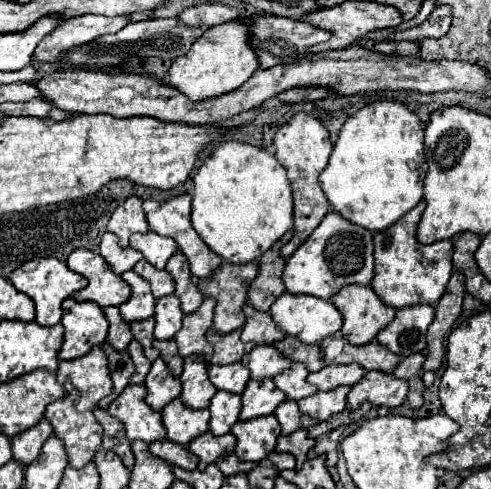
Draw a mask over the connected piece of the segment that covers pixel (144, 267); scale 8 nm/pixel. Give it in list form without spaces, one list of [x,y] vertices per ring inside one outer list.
[[[145,258],[139,264],[135,264],[133,270],[151,284],[151,290],[153,290],[155,298],[161,298],[161,296],[167,296],[167,294],[175,292],[175,282],[173,282],[171,274],[167,270],[157,270]]]

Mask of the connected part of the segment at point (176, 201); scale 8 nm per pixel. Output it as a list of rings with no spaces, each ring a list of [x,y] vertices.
[[[181,194],[181,196],[175,196],[175,198],[167,200],[157,210],[153,210],[153,212],[147,214],[147,222],[149,222],[151,230],[155,230],[161,236],[169,236],[169,238],[173,238],[177,242],[179,250],[187,256],[189,266],[191,266],[191,274],[195,278],[207,278],[207,276],[211,276],[211,272],[223,262],[215,252],[209,250],[209,246],[193,230],[193,226],[191,226],[191,196],[189,194]]]

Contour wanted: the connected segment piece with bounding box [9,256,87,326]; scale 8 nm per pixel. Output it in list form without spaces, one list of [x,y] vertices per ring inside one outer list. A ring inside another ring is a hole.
[[[49,256],[49,258],[39,258],[39,264],[33,268],[33,270],[23,270],[23,268],[17,268],[13,274],[11,274],[11,284],[27,294],[33,302],[35,302],[35,308],[37,308],[37,318],[35,322],[41,324],[41,326],[53,326],[61,320],[61,302],[65,298],[69,298],[73,292],[81,290],[83,286],[87,286],[87,280],[81,276],[81,274],[75,274],[73,270],[67,268],[65,262]]]

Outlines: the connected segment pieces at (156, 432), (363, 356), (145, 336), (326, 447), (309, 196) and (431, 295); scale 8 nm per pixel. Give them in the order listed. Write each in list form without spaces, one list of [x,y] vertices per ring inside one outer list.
[[[129,384],[123,394],[115,402],[111,402],[107,412],[125,424],[129,440],[163,440],[165,426],[161,412],[153,410],[145,402],[145,396],[145,384]]]
[[[345,340],[343,350],[337,358],[333,358],[335,364],[349,364],[349,362],[357,362],[361,364],[365,370],[381,370],[381,372],[393,372],[401,358],[397,354],[393,354],[391,350],[387,350],[385,346],[381,346],[379,342],[369,342],[363,346],[353,346]]]
[[[147,318],[147,320],[139,320],[139,322],[131,322],[131,332],[133,338],[141,342],[145,356],[155,362],[159,358],[159,350],[153,348],[153,328],[155,328],[155,318]]]
[[[335,430],[335,432],[329,432],[329,434],[325,434],[325,436],[321,436],[321,438],[317,440],[315,450],[317,450],[317,454],[325,454],[325,456],[327,456],[325,464],[327,464],[329,468],[337,464],[337,444],[339,444],[339,436],[341,436],[341,434],[343,434],[341,430]]]
[[[305,112],[295,114],[287,124],[283,124],[277,130],[273,144],[277,148],[277,152],[275,152],[277,160],[287,170],[287,178],[291,182],[293,200],[295,200],[295,214],[293,214],[295,216],[295,236],[291,238],[289,244],[283,246],[283,252],[291,254],[311,236],[311,232],[319,226],[323,216],[329,212],[329,200],[323,194],[317,179],[321,174],[321,170],[325,170],[325,166],[329,162],[329,154],[333,150],[333,144],[329,140],[327,128],[315,116],[305,114]]]
[[[419,202],[411,212],[401,216],[393,226],[375,232],[375,276],[371,282],[371,288],[377,292],[377,296],[395,310],[415,304],[431,304],[439,302],[443,296],[447,282],[453,272],[453,242],[451,240],[439,240],[435,244],[421,244],[417,240],[417,224],[421,220],[425,202]]]

